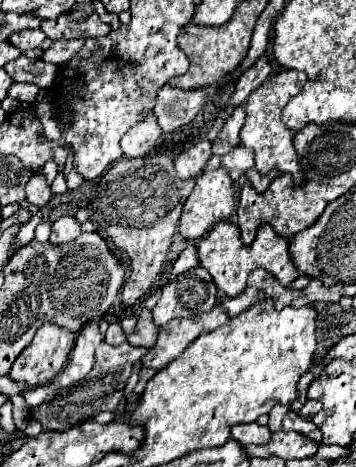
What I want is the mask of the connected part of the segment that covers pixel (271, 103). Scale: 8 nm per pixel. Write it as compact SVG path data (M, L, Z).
M282 70L278 74L268 76L266 84L256 88L246 100L246 122L240 132L240 142L254 150L256 170L260 174L268 174L270 170L278 170L278 172L288 172L296 178L302 178L298 154L292 146L294 132L280 120L280 112L288 104L288 100L304 88L304 82L306 82L306 74L296 72L296 70Z

